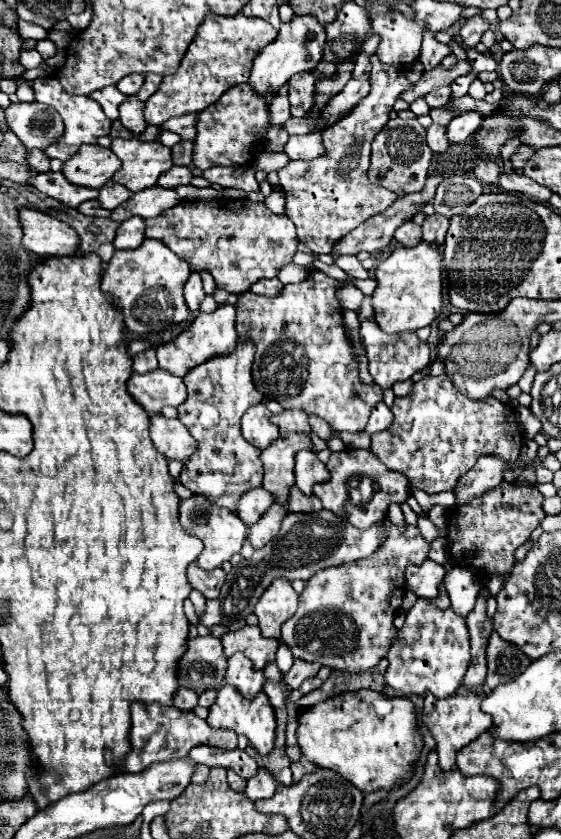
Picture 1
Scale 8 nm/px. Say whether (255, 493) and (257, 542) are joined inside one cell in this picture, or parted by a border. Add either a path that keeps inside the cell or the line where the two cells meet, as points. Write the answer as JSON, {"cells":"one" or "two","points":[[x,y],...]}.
{"cells":"two","points":[[248,528],[256,524],[263,516],[263,513],[274,503]]}

